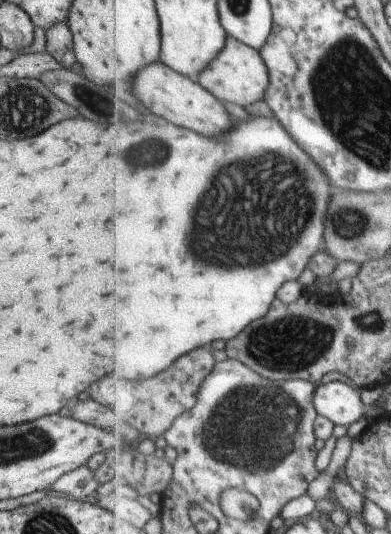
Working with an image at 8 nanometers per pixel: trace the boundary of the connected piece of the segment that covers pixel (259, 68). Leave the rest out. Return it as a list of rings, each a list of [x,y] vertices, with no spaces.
[[[229,37],[225,50],[198,75],[197,82],[223,102],[235,103],[245,109],[247,105],[253,105],[255,101],[266,98],[266,91],[270,89],[269,65],[259,50]]]

